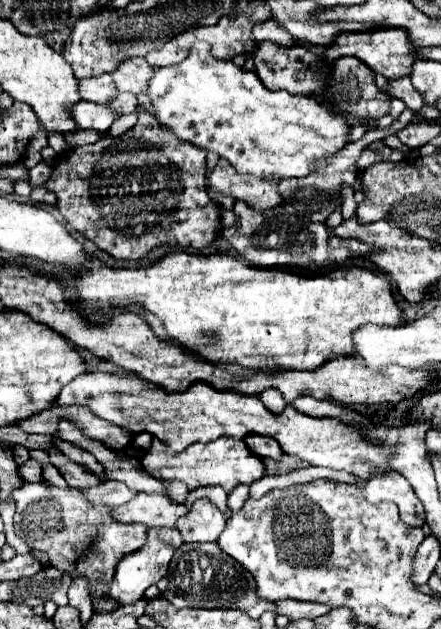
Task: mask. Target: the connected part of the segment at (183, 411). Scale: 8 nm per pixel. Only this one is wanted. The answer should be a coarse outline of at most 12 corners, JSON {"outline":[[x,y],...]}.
{"outline":[[86,373],[56,405],[148,431],[172,451],[222,435],[276,439],[286,455],[360,479],[394,449],[338,419],[204,381],[166,393]]}

